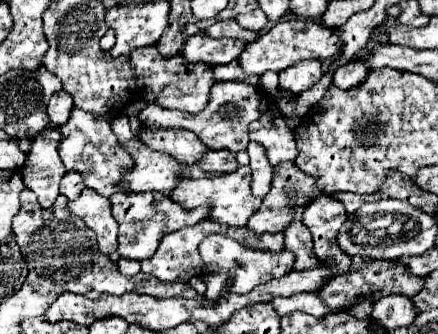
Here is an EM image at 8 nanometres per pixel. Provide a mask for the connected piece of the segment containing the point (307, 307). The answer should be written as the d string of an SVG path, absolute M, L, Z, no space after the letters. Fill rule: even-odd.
M300 293L300 295L292 295L288 299L276 297L272 303L274 303L274 307L278 309L280 315L288 315L288 313L294 313L294 311L304 311L304 313L310 313L314 317L324 317L326 313L342 311L342 309L328 309L324 305L324 301L318 299L316 293Z

